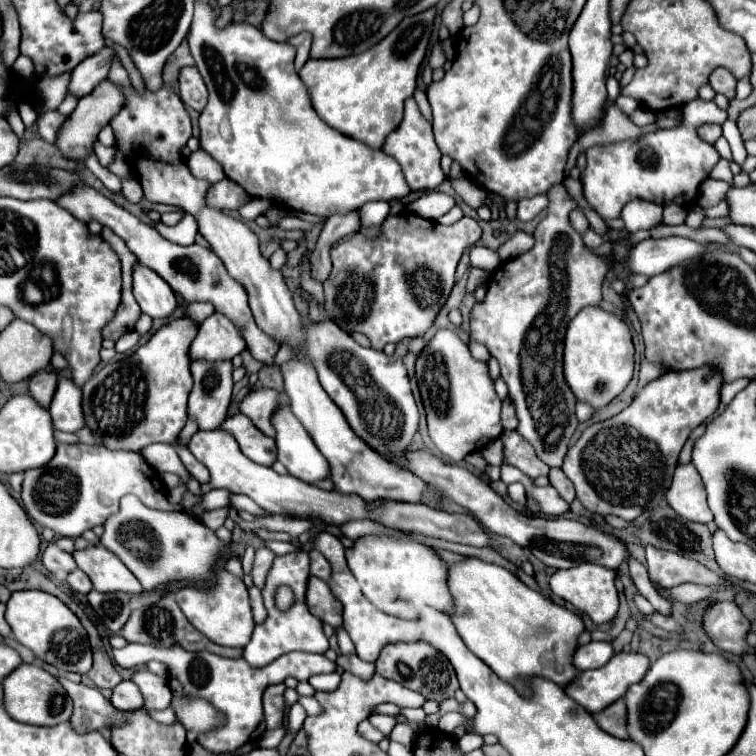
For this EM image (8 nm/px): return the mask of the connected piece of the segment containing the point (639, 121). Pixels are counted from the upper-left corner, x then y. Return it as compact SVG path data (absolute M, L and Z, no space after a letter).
M638 107L638 109L630 115L630 121L632 121L634 125L638 125L638 127L646 127L646 125L654 123L654 119L656 119L656 113L652 113L650 109L644 109L644 107Z

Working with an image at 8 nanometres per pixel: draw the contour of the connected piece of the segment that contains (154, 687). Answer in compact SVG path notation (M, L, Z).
M148 669L136 671L132 681L138 685L138 689L144 695L144 709L166 709L172 701L172 691L168 687L168 681L164 677L158 677L150 673Z

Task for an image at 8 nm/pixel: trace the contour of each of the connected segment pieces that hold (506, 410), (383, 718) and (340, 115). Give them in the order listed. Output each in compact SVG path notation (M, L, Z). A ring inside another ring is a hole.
M506 399L502 403L502 425L504 425L504 429L516 429L516 425L518 425L518 419L514 415L514 405L510 399Z
M370 715L370 723L388 737L396 725L396 717L392 717L392 715Z
M428 9L406 17L386 39L360 55L350 55L348 59L308 59L298 75L320 119L342 135L380 149L384 139L400 125L404 101L416 89L416 75L432 35L434 13L436 9Z

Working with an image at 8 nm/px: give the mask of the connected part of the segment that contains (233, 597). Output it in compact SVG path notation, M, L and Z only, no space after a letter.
M218 569L214 573L214 581L208 587L182 587L174 593L176 603L180 605L186 619L202 631L210 641L224 647L246 647L248 639L254 631L254 619L252 619L252 607L248 589L242 579L234 577L226 569Z

